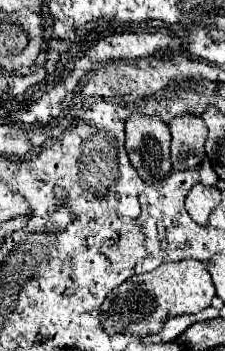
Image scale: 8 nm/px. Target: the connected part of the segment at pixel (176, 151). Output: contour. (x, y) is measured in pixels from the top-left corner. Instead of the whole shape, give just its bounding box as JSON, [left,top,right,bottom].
[169,114,207,170]

